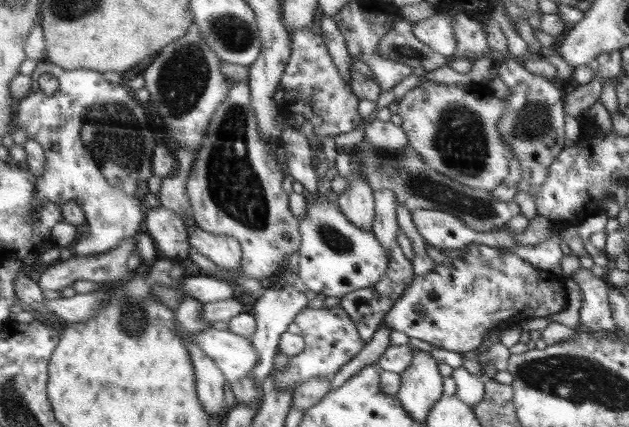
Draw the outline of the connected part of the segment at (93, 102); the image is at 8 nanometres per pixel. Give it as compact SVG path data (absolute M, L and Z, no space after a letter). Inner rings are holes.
M43 61L36 65L30 76L32 91L18 103L16 129L24 128L28 138L36 140L42 146L46 165L42 176L37 178L38 186L35 187L35 198L31 202L33 212L29 214L29 219L35 221L43 217L46 204L50 201L56 204L67 200L78 201L83 208L89 230L74 241L69 253L73 256L106 254L125 239L134 237L136 230L144 222L144 206L140 206L142 202L138 198L144 198L144 194L148 193L148 180L154 176L153 150L156 147L146 112L136 102L136 97L128 94L128 90L118 86L118 83L106 80L103 73L89 68L70 70ZM41 74L53 74L58 79L58 90L51 96L38 88Z

